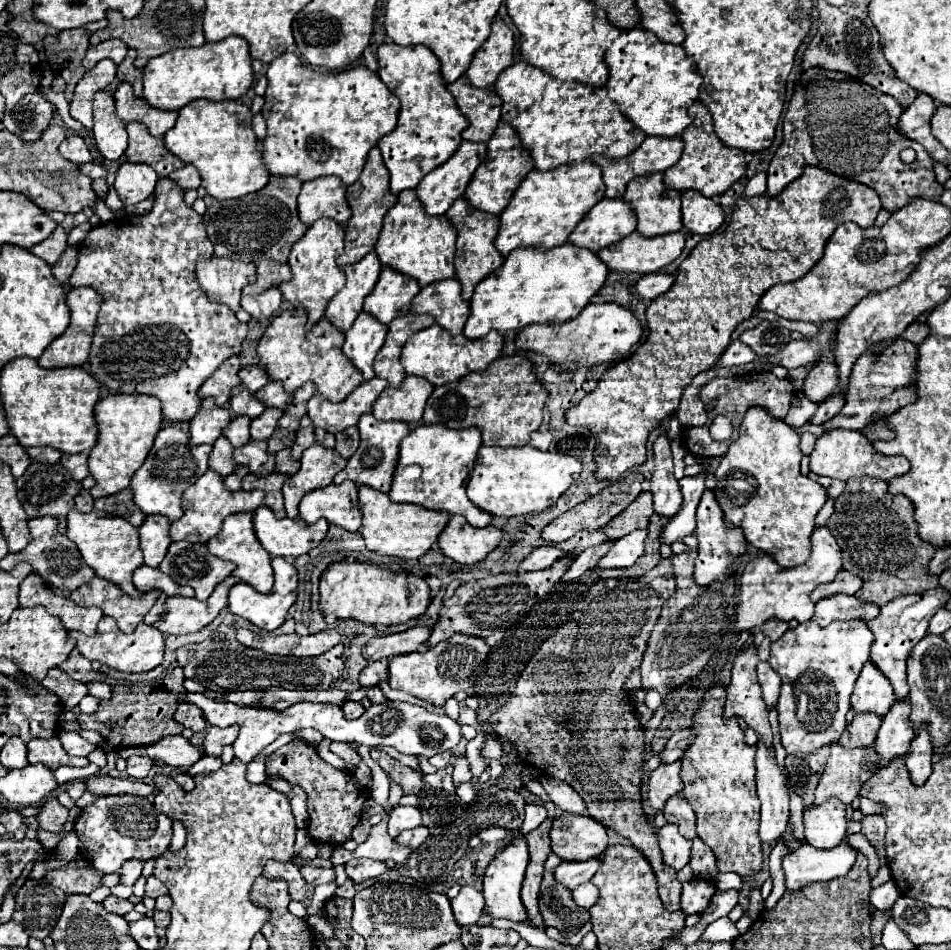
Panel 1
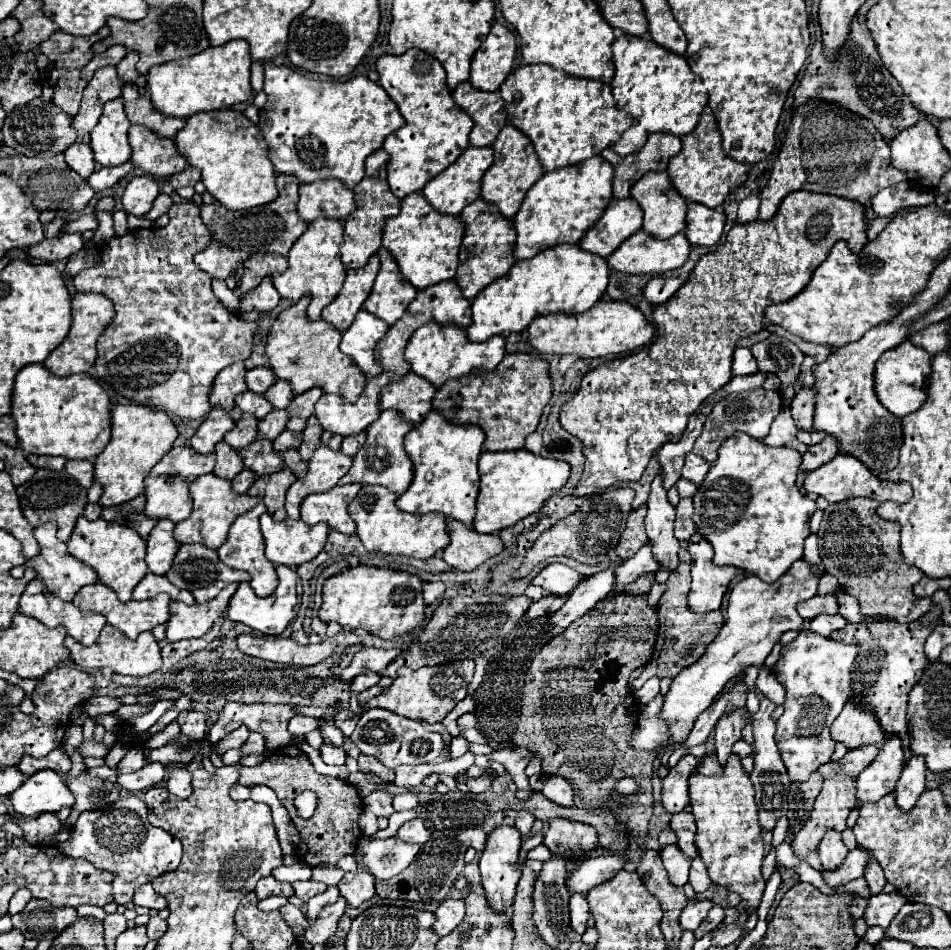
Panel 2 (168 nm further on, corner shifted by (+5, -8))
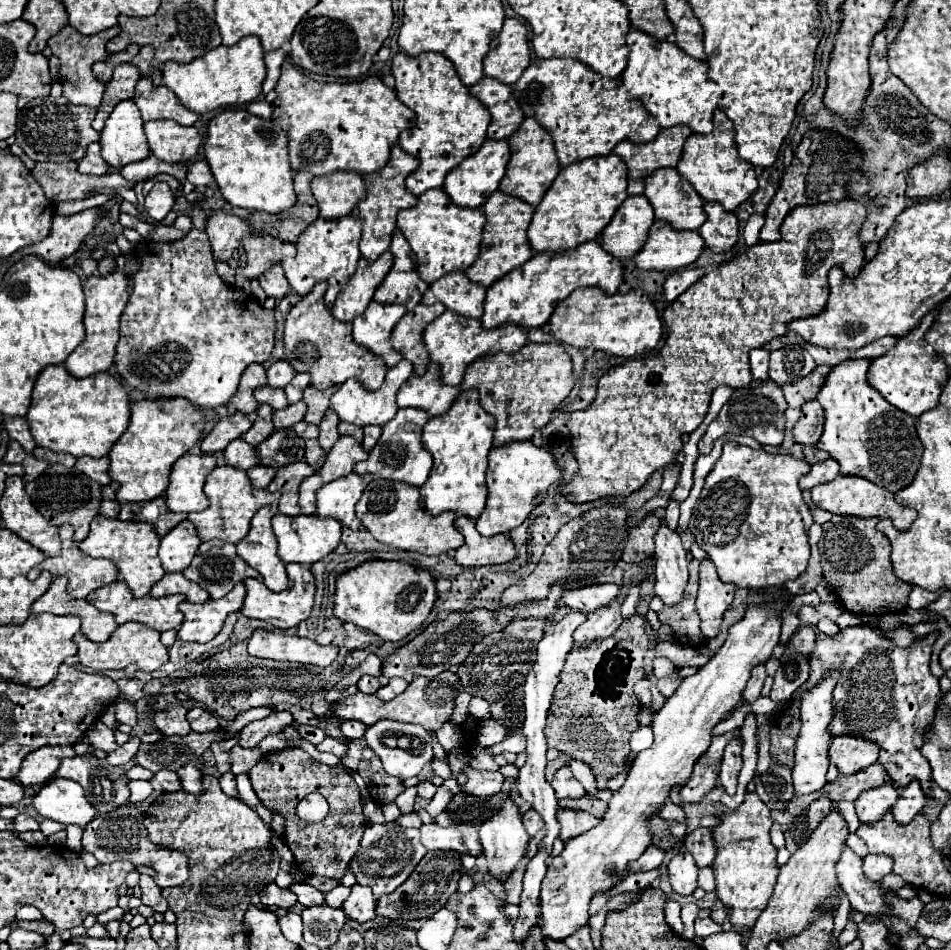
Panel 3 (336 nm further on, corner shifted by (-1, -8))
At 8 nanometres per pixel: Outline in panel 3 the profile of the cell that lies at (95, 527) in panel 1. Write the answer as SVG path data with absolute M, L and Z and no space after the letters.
M100 514L90 524L90 534L78 544L78 548L92 558L108 558L116 562L120 578L130 586L136 598L146 596L150 588L166 574L158 558L160 536L148 522L122 522L118 518L102 518Z

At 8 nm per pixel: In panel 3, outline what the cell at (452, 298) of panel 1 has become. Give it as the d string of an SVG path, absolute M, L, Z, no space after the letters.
M450 272L438 278L430 284L426 290L422 302L426 306L432 306L436 302L442 302L448 310L454 310L468 318L482 318L484 310L484 292L486 288L472 282L464 276L464 272Z

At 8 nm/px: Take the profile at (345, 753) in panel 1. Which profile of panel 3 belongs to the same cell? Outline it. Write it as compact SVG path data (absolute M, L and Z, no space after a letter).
M326 736L320 744L316 744L316 750L320 750L320 752L332 752L332 754L336 754L336 756L344 756L348 748L346 748L344 742Z

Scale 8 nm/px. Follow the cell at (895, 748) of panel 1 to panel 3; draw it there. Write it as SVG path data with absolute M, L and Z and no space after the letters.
M886 782L874 790L866 790L856 800L856 814L862 824L878 822L898 800L898 790L892 782Z

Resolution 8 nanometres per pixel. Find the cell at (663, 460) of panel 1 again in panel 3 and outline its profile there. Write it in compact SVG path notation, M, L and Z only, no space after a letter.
M662 522L656 534L656 586L654 592L666 606L674 606L682 600L688 584L688 558L682 548L680 534L670 530Z

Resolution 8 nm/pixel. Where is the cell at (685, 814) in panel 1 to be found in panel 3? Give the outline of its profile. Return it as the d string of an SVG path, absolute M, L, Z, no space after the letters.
M696 828L684 838L684 848L694 856L698 868L712 866L714 856L716 856L716 844L712 830L708 828Z

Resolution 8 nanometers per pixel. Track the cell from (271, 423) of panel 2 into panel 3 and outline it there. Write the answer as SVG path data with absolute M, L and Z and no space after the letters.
M302 400L296 402L296 404L290 404L282 410L276 410L274 412L274 428L276 430L290 428L290 426L298 424L300 420L304 420L304 414L306 414L306 404Z

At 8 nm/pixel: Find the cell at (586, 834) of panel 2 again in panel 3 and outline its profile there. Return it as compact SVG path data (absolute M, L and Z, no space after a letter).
M560 808L558 814L556 814L562 830L560 830L560 838L566 842L578 834L584 834L588 832L590 828L594 828L600 820L594 818L592 814L588 812L582 812L582 810L564 810Z

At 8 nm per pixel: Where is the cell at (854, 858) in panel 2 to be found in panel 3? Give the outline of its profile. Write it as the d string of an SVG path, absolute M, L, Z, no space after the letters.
M868 854L864 858L864 874L876 882L888 876L892 872L892 866L894 866L894 860L888 854Z

